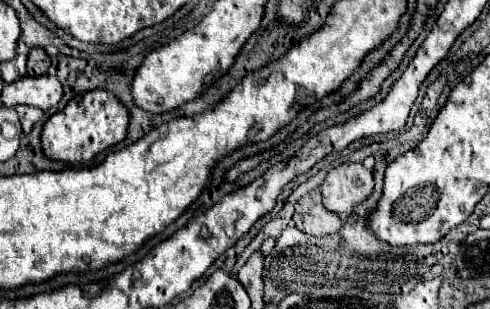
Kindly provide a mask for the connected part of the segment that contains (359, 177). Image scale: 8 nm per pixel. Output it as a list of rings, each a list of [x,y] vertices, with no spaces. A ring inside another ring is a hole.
[[[340,164],[332,168],[322,182],[322,204],[340,218],[348,216],[360,200],[368,198],[374,188],[372,172],[362,164]]]

